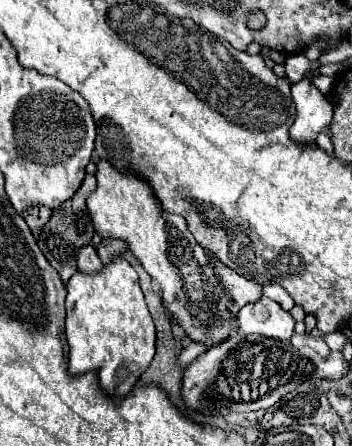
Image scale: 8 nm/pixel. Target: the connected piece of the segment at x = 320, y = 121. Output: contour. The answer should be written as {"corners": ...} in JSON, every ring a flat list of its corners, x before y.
{"corners":[[310,77,292,85,292,99,296,103,296,123,290,129,290,135,298,143,316,141,318,133,330,133,328,125,334,117,334,107,330,101,312,85]]}

